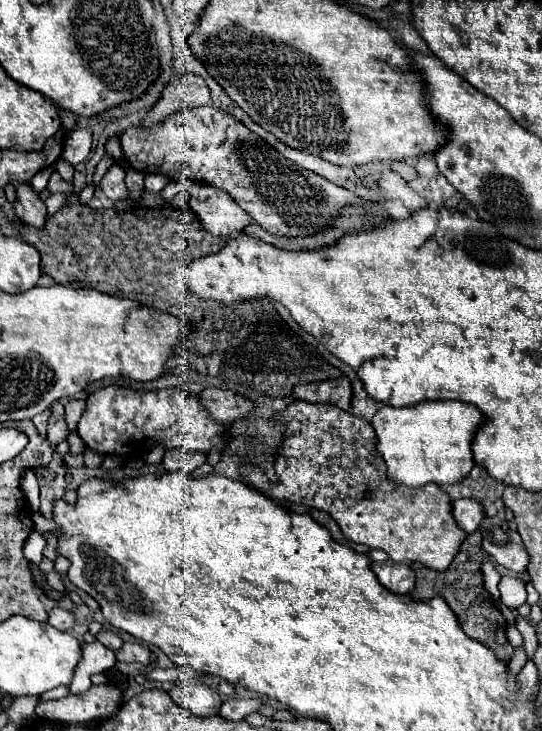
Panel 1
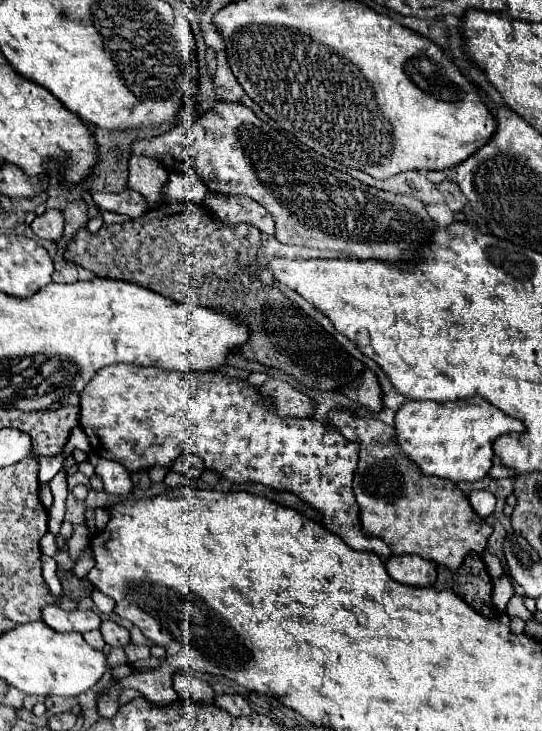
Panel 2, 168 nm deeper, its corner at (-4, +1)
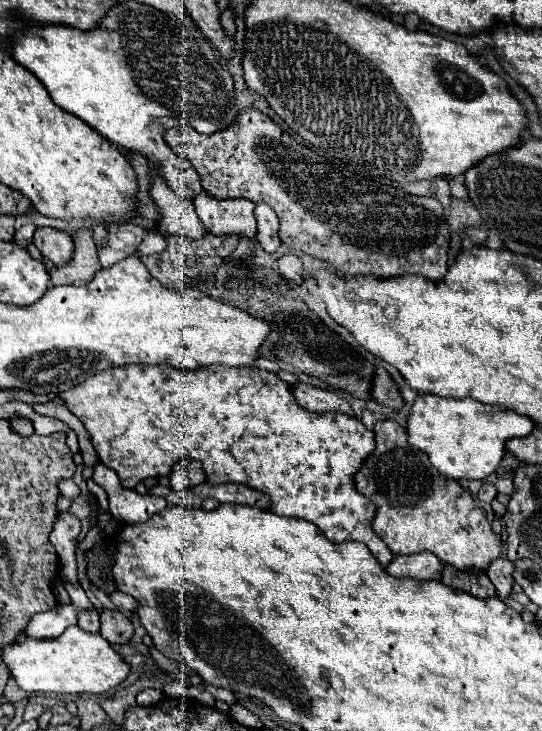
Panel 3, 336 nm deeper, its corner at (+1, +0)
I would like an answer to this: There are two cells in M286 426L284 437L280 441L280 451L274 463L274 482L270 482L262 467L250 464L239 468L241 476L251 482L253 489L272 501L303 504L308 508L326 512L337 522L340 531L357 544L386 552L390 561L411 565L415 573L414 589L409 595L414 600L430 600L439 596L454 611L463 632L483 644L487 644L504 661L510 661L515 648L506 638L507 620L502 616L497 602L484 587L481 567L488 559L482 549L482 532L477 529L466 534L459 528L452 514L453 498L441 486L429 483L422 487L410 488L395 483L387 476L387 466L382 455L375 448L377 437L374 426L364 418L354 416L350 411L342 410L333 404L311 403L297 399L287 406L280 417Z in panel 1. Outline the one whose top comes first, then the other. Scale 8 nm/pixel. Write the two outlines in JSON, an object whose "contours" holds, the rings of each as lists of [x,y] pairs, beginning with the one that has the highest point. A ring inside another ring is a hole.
{"contours":[[[[302,399],[289,404],[280,421],[285,424],[286,432],[280,441],[278,457],[273,462],[274,482],[268,480],[262,467],[247,464],[239,468],[241,476],[251,482],[253,489],[277,503],[287,501],[326,512],[337,522],[346,538],[368,549],[386,552],[390,561],[409,565],[419,562],[436,571],[446,571],[450,567],[467,536],[452,514],[453,498],[443,487],[433,483],[410,488],[390,479],[383,456],[375,448],[377,437],[371,422],[333,404],[311,403]]],[[[477,529],[472,534],[468,534],[466,539],[460,544],[460,549],[455,553],[455,558],[450,563],[450,567],[446,571],[436,571],[426,568],[419,562],[414,562],[411,568],[415,573],[414,589],[409,595],[414,600],[430,600],[439,596],[445,600],[451,611],[454,611],[463,632],[476,640],[480,640],[483,644],[487,644],[497,655],[504,661],[510,661],[515,648],[512,648],[506,638],[506,628],[509,626],[507,620],[502,616],[497,602],[490,596],[490,592],[484,587],[484,580],[481,567],[482,563],[488,559],[487,553],[482,549],[482,532]]]]}

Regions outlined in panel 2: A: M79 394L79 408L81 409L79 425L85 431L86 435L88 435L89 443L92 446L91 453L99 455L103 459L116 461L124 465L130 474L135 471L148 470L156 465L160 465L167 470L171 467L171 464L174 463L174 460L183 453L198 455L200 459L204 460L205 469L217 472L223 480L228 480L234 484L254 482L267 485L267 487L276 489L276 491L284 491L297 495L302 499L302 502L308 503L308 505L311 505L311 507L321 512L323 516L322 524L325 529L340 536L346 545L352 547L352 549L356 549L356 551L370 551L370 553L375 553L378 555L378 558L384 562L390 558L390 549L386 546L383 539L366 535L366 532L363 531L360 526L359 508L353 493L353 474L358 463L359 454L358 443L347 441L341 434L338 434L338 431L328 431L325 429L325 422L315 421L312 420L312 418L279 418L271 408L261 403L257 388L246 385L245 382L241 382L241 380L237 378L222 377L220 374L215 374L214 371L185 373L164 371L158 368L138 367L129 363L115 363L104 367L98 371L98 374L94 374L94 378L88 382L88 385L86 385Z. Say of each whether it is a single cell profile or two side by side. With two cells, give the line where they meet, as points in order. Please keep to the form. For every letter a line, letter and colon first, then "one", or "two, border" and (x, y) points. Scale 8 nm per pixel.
A: one

